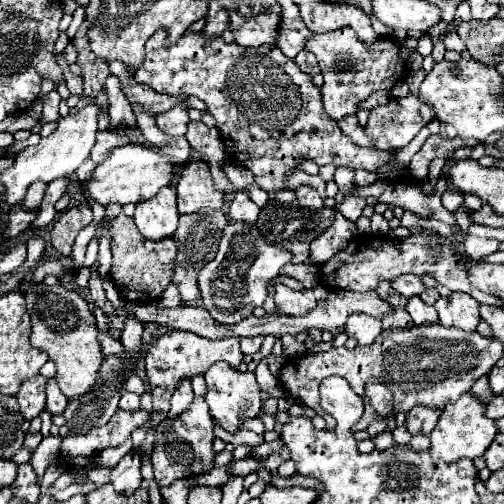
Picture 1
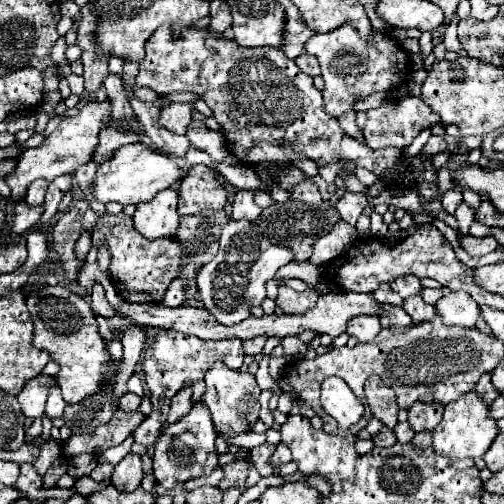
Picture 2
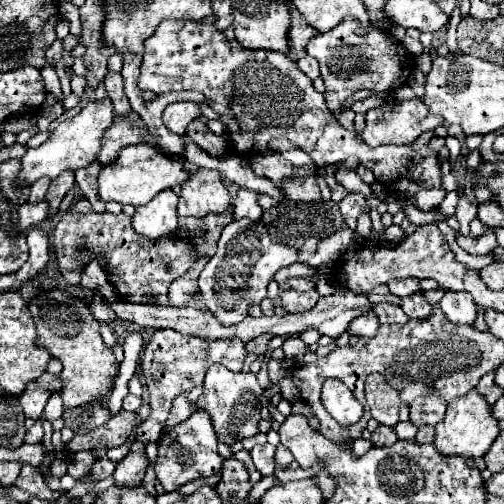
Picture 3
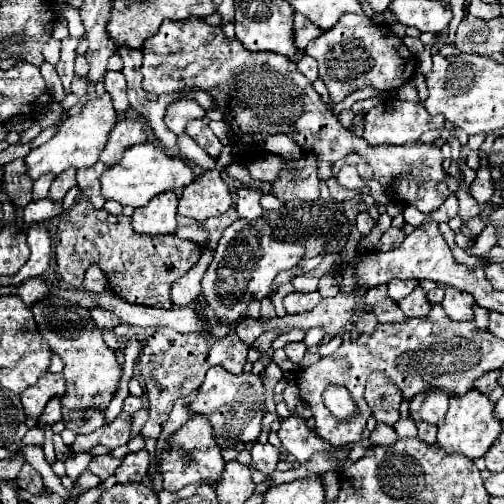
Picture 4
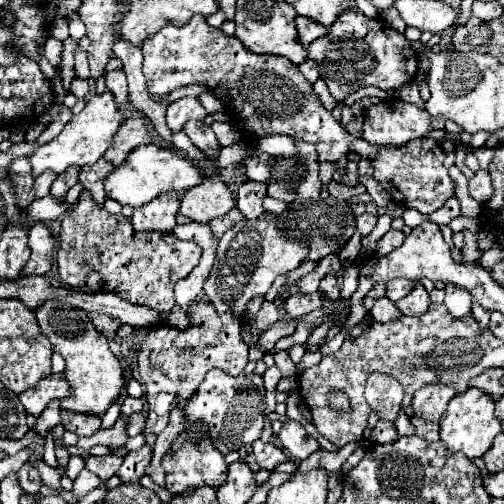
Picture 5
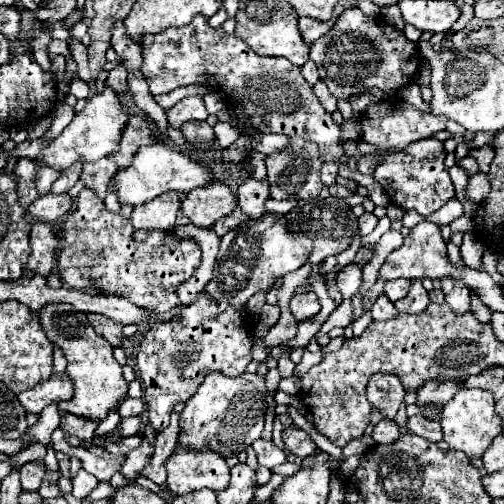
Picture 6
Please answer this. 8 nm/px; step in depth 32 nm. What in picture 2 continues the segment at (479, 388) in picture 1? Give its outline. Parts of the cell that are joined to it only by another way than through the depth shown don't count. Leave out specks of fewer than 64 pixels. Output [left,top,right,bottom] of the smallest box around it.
[474,374,498,404]

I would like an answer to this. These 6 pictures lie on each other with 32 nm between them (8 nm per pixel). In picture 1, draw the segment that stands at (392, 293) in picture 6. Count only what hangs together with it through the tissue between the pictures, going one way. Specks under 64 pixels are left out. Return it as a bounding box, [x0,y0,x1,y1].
[392,274,426,298]

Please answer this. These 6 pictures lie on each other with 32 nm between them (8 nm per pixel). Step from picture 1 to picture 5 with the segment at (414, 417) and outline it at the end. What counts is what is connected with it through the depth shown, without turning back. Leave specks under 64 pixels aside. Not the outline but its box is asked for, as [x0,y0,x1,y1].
[412,384,456,422]

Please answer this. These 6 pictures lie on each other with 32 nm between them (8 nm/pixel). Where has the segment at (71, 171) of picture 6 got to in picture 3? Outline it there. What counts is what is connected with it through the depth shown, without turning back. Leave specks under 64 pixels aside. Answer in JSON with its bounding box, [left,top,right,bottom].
[46,172,74,218]

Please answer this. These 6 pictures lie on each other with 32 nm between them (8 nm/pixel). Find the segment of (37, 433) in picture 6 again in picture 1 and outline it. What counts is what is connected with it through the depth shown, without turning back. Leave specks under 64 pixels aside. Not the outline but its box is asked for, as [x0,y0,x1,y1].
[46,378,68,414]

